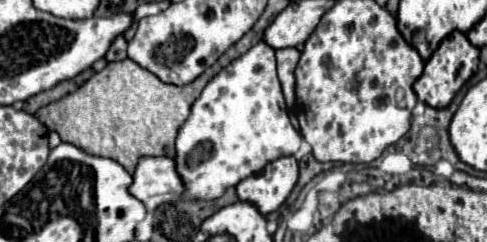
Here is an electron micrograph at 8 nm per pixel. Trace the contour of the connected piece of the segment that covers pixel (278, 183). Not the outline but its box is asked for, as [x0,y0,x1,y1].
[237,156,299,214]

